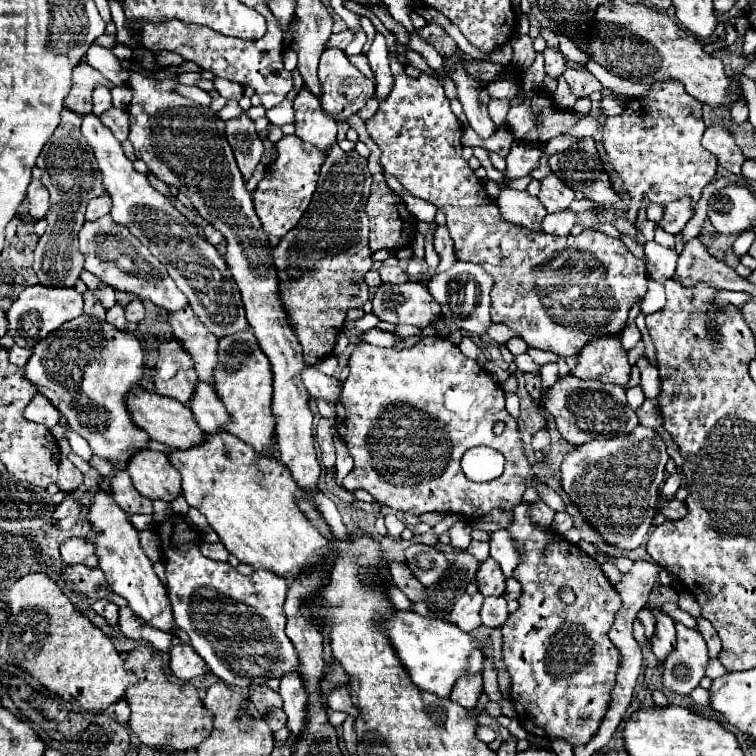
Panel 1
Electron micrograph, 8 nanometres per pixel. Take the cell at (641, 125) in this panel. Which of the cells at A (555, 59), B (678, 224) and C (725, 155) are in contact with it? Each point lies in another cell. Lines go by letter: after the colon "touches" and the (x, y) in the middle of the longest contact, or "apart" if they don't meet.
A: apart
B: touches (681, 199)
C: touches (706, 148)

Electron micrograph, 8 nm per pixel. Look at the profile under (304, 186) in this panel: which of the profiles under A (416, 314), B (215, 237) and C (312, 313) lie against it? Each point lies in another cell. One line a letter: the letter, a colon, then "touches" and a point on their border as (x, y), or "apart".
A: apart
B: apart
C: touches (310, 200)

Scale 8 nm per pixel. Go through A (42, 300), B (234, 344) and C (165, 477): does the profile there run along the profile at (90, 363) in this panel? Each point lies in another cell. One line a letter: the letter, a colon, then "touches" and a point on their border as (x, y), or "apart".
A: touches (55, 329)
B: apart
C: touches (134, 454)

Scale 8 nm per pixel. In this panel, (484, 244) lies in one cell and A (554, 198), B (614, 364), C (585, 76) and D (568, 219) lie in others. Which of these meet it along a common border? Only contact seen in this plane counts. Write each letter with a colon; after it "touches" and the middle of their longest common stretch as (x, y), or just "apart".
A: apart
B: touches (597, 339)
C: apart
D: touches (554, 234)

